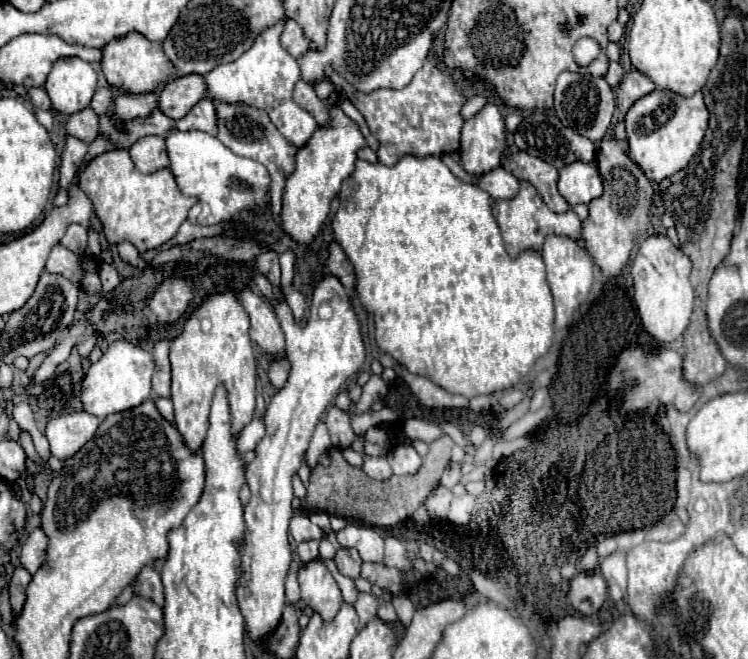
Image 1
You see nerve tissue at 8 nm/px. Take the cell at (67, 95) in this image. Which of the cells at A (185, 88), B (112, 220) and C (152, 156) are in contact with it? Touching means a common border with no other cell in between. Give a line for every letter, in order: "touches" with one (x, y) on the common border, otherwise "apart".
A: apart
B: apart
C: apart

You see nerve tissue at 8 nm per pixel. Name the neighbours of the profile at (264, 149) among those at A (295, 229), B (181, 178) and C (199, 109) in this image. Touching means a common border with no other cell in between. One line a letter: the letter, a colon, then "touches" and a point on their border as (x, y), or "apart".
A: touches (284, 189)
B: touches (247, 158)
C: touches (217, 118)

